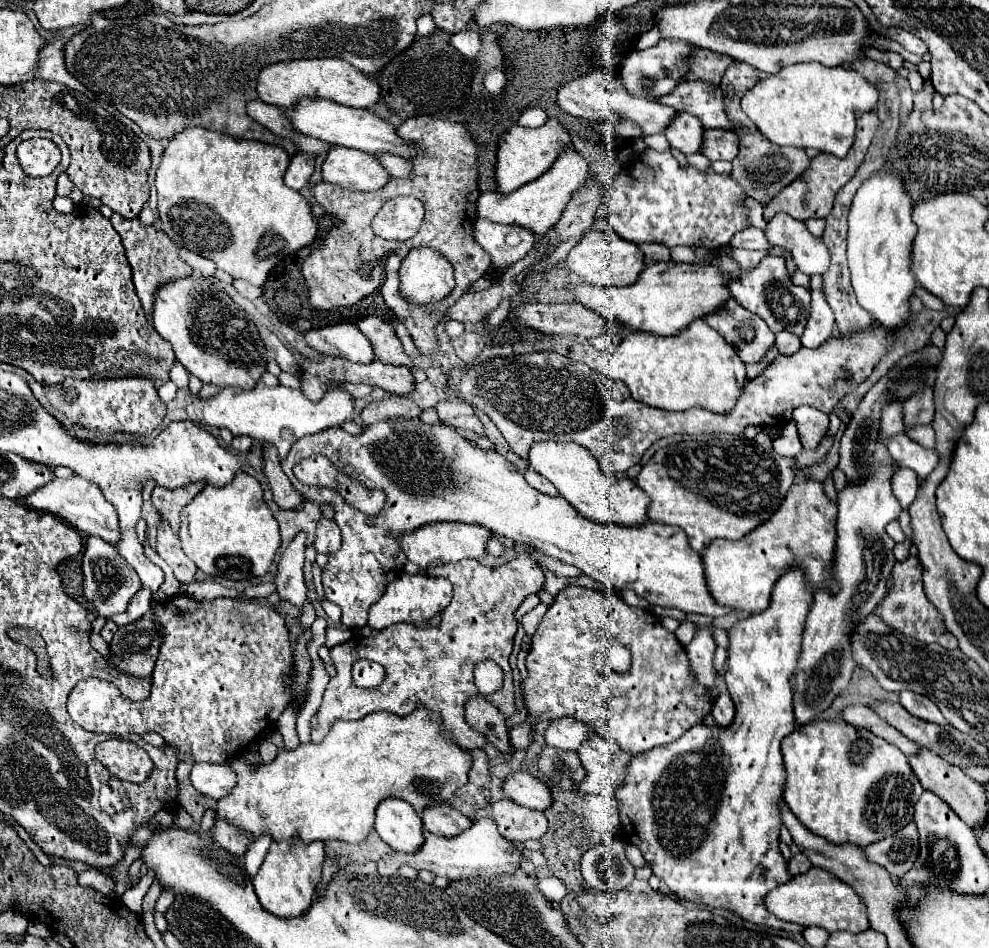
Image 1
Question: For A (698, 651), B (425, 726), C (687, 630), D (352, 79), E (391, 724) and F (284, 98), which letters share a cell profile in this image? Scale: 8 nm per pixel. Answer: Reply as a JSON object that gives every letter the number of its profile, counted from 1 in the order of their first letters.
{"A":1,"B":2,"C":3,"D":4,"E":2,"F":4}

